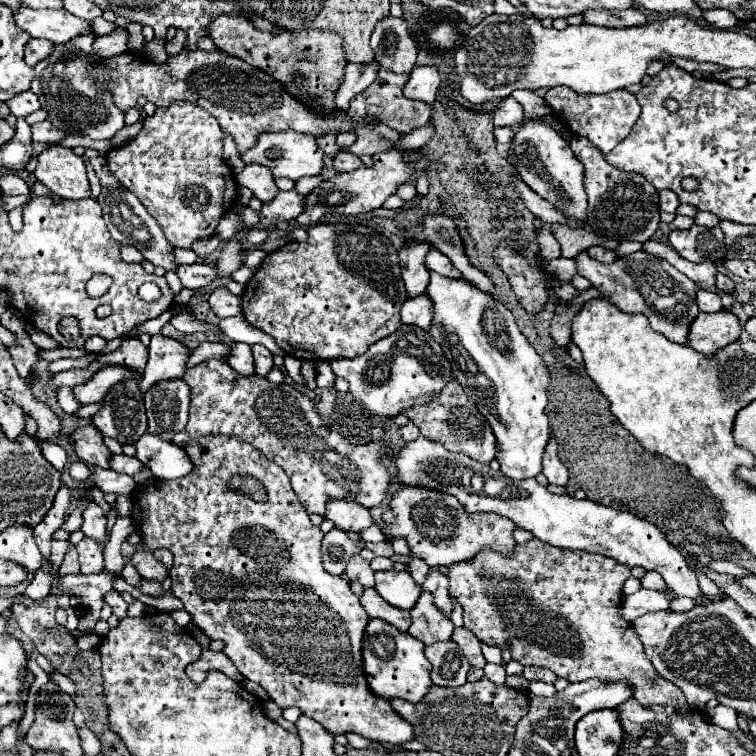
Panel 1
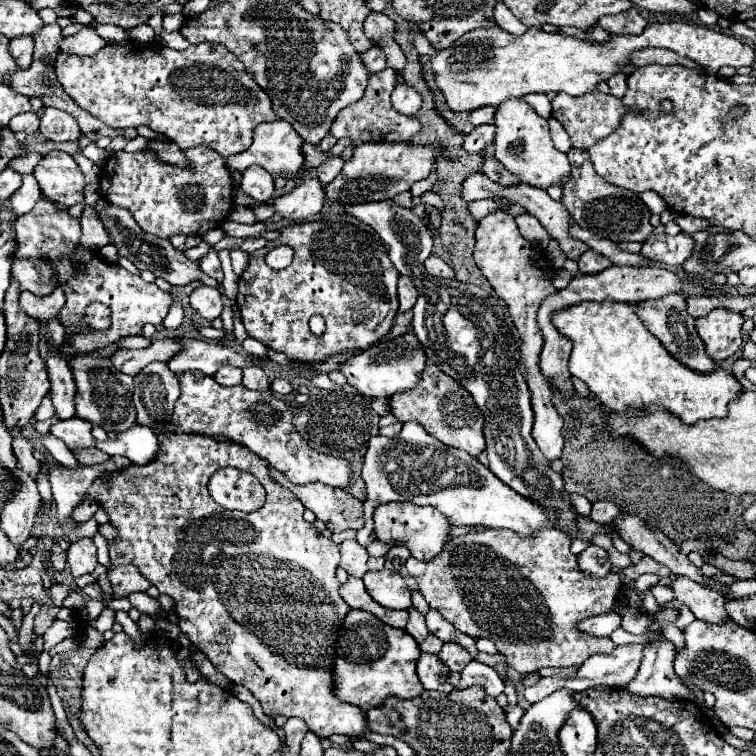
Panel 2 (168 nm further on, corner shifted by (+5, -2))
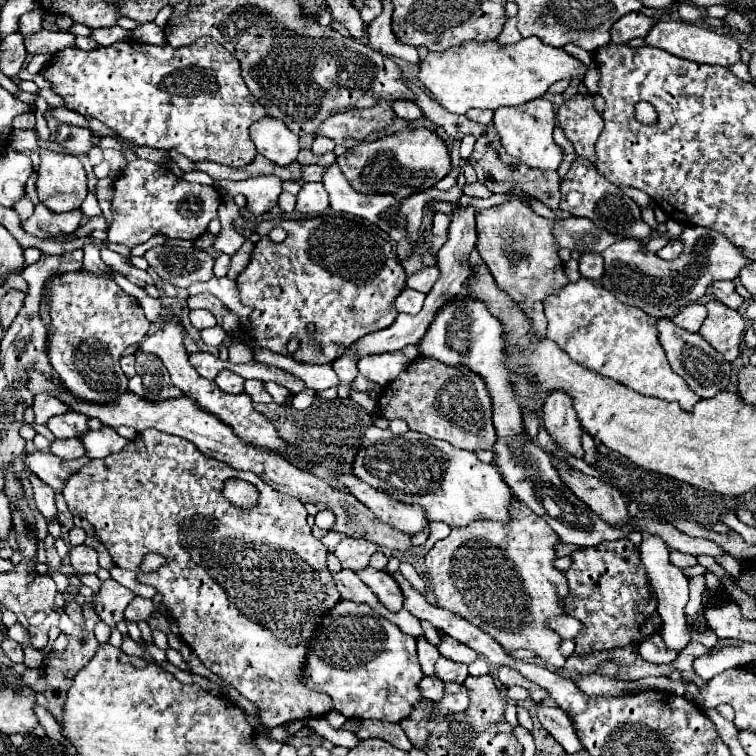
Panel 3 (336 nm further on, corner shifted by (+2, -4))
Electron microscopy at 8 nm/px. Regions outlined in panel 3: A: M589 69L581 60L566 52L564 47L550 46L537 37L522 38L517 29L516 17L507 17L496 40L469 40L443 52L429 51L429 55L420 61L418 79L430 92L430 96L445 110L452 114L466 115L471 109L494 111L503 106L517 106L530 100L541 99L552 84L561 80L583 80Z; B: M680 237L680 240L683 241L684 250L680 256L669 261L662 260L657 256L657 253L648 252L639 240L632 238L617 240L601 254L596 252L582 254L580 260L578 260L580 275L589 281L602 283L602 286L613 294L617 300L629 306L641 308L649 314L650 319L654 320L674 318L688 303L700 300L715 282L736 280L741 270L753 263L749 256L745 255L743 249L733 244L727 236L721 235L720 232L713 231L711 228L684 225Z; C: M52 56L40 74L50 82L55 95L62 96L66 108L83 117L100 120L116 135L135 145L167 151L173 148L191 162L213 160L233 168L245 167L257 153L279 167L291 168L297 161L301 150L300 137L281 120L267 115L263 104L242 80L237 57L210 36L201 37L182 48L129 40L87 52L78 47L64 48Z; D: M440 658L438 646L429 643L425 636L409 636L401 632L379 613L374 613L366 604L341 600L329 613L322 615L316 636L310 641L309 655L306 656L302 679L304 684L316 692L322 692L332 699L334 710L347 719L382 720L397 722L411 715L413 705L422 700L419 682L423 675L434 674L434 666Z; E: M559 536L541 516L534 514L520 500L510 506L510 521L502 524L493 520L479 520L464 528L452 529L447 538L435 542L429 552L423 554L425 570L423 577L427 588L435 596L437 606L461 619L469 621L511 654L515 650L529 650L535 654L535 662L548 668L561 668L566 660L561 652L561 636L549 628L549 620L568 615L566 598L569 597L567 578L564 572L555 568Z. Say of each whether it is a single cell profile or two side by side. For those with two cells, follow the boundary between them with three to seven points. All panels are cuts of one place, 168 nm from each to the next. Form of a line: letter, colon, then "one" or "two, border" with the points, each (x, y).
A: two, border (496, 38), (500, 44), (514, 43), (522, 38)
B: two, border (602, 253), (604, 271), (599, 279), (600, 282)
C: two, border (267, 115), (258, 119), (248, 129), (249, 138), (257, 152)
D: two, border (416, 638), (417, 662), (424, 674)
E: one

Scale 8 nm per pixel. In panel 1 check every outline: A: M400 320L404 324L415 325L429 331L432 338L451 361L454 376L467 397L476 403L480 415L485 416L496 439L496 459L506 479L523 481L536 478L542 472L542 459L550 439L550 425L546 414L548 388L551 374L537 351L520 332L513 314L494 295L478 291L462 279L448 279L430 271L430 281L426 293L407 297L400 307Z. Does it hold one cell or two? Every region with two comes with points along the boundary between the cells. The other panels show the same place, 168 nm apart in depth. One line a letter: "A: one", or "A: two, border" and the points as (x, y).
A: two, border (426, 292), (433, 309), (432, 321), (430, 328), (427, 330)

